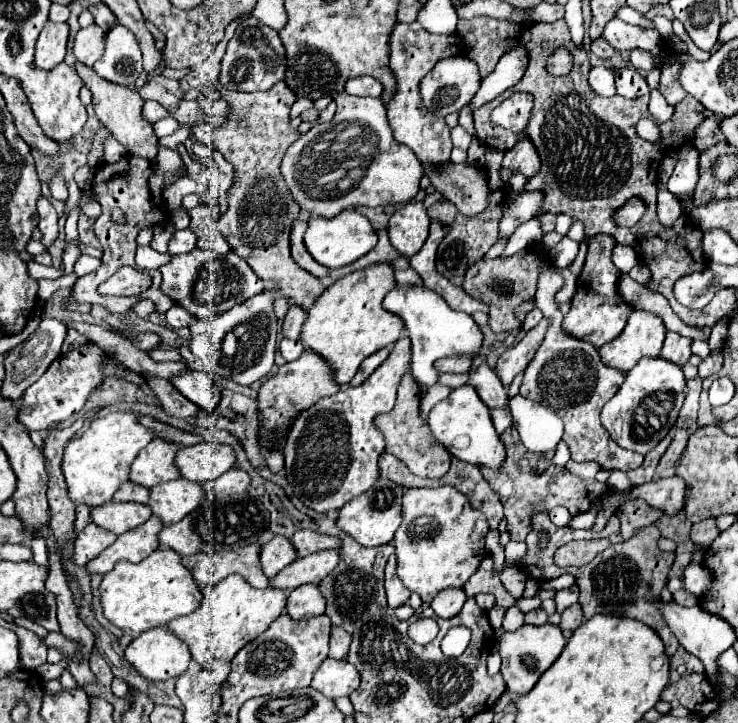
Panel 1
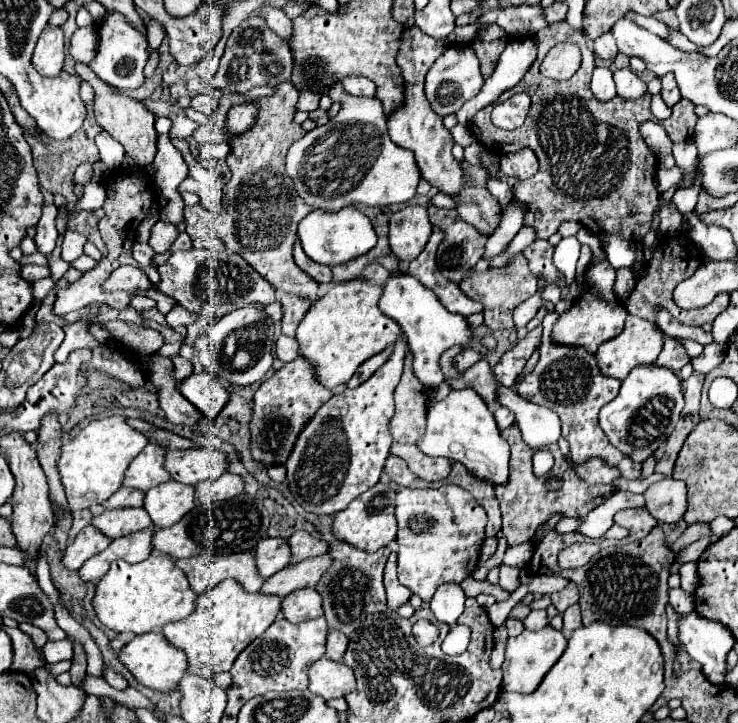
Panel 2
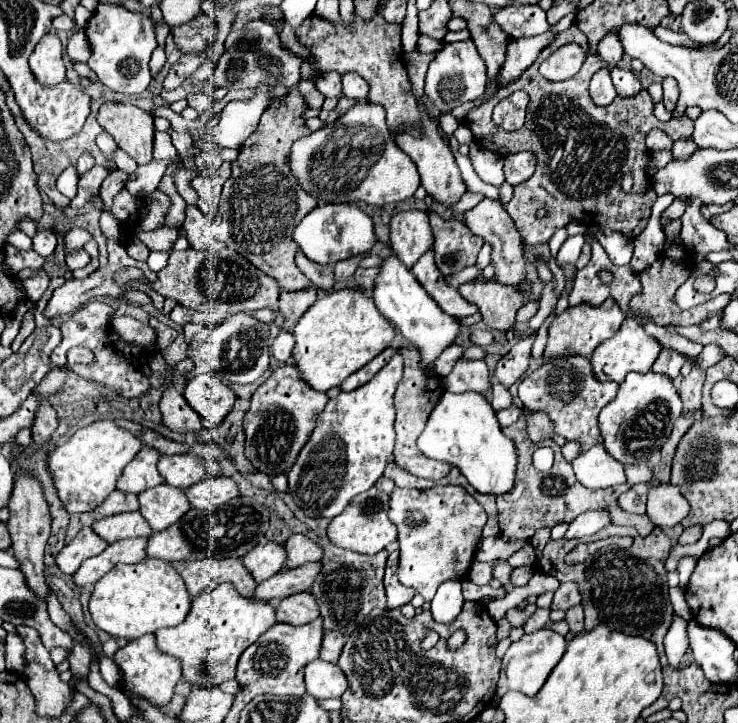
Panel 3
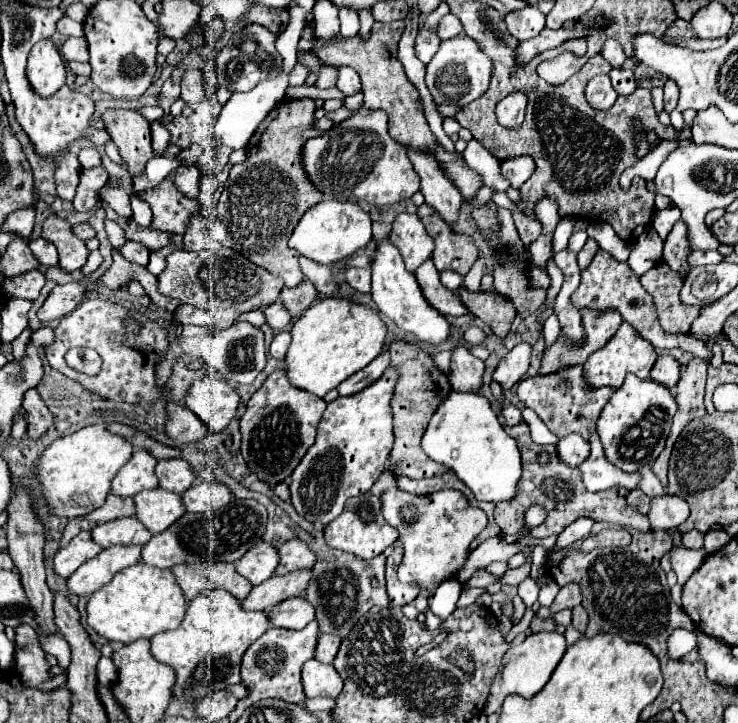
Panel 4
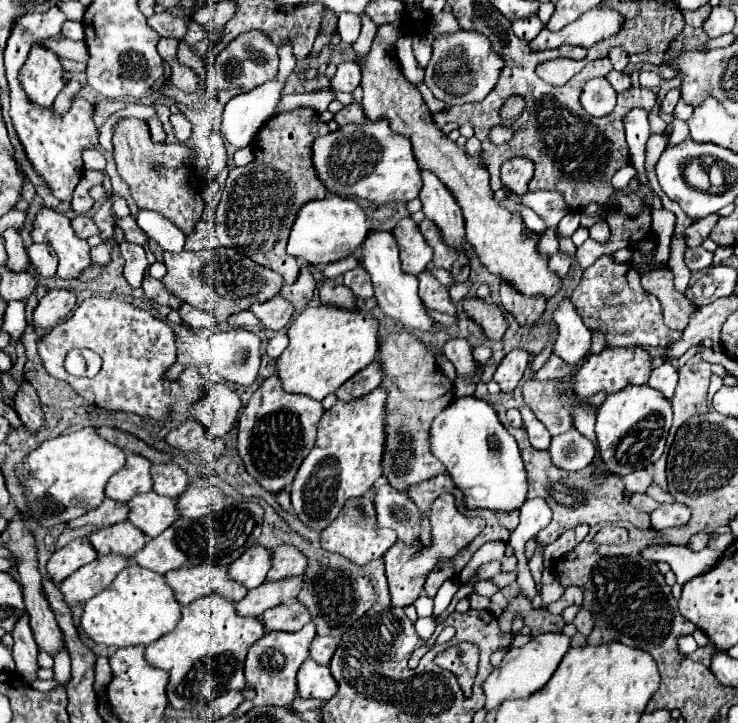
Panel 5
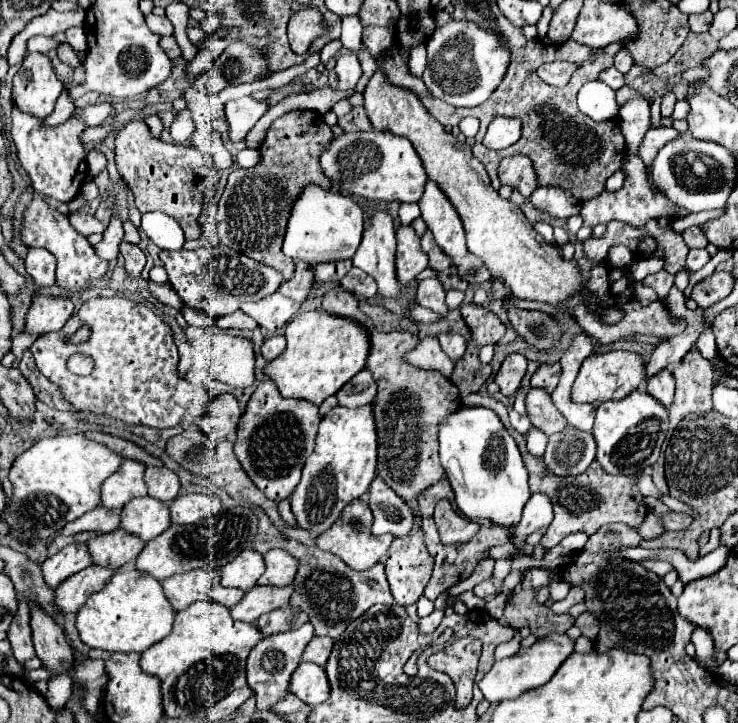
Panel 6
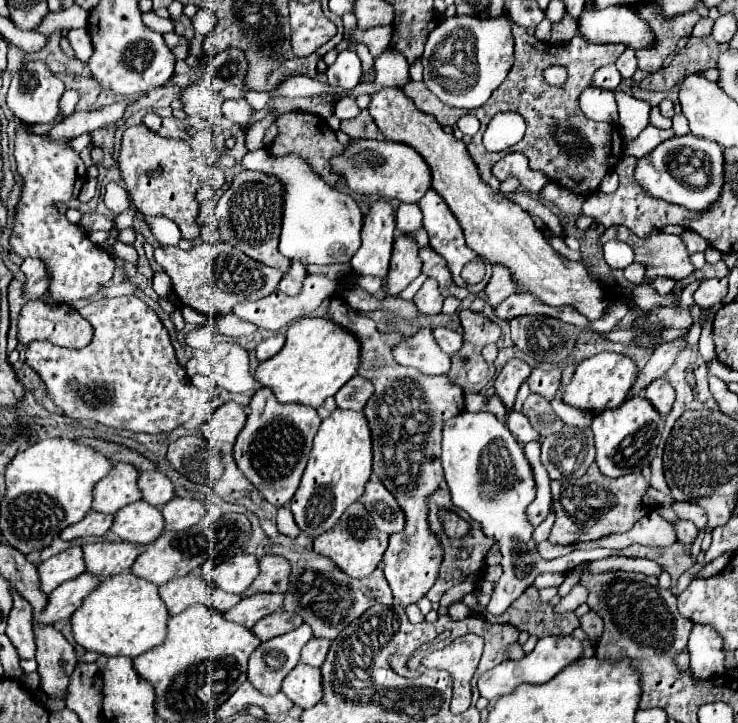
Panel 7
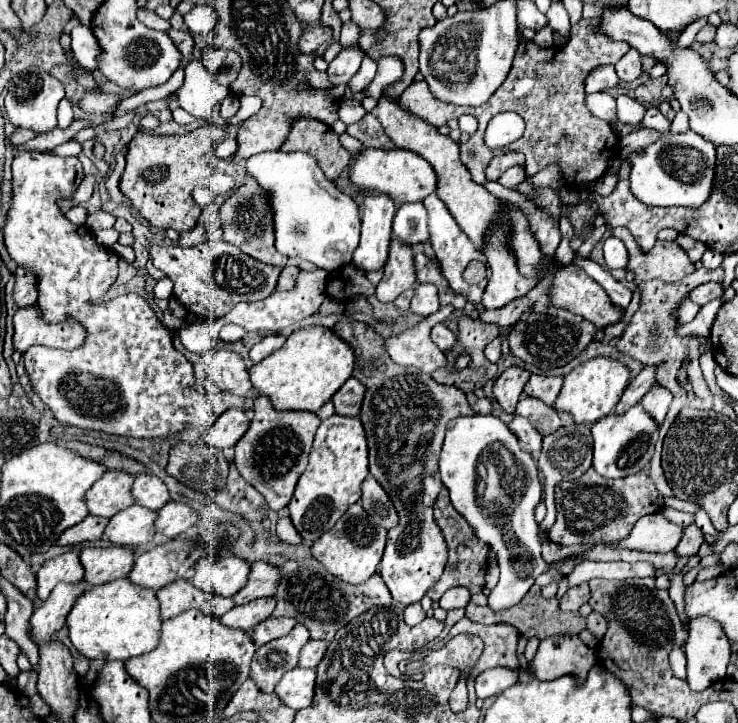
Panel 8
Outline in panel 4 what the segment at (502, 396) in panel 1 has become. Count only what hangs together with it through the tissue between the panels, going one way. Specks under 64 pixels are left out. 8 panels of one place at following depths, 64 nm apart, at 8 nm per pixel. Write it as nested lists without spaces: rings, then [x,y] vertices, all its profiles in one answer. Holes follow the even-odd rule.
[[[454,348],[452,352],[452,372],[448,376],[454,392],[480,392],[484,362],[474,358],[466,348]]]

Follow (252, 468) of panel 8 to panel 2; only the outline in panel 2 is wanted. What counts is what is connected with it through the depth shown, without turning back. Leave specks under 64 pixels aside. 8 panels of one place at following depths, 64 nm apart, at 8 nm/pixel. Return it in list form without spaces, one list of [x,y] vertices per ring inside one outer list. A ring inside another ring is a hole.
[[[298,356],[292,362],[286,362],[280,370],[276,370],[268,380],[260,384],[254,394],[254,414],[250,422],[252,430],[252,456],[260,460],[264,466],[270,464],[284,464],[288,452],[292,452],[292,444],[296,442],[296,432],[306,424],[308,416],[320,408],[330,396],[332,390],[322,386],[316,380],[316,368],[304,356]],[[268,400],[274,406],[268,406]]]

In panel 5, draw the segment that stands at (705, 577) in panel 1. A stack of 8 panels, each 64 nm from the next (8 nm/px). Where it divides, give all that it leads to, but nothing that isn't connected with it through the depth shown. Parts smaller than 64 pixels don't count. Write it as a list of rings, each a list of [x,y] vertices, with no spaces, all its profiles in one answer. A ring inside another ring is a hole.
[[[658,546],[658,548],[648,548],[648,552],[644,552],[644,556],[648,556],[650,560],[656,562],[668,562],[672,572],[678,578],[678,584],[684,586],[688,580],[704,574],[706,570],[710,570],[722,552],[704,548],[700,552],[692,552],[686,546]]]

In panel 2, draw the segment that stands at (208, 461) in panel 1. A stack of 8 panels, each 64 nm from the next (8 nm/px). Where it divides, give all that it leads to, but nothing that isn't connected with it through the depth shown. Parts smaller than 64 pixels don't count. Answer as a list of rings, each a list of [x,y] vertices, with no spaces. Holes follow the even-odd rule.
[[[216,448],[170,450],[164,466],[174,480],[196,486],[204,480],[216,480],[228,470],[228,456]]]

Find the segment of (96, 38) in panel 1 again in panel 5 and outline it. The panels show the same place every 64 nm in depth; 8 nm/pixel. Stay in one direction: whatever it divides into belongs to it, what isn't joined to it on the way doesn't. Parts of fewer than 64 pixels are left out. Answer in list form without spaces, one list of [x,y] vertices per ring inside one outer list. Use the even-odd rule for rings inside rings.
[[[48,38],[48,40],[42,40],[44,46],[48,46],[50,50],[54,50],[58,56],[62,58],[70,58],[70,60],[78,60],[78,62],[86,62],[88,60],[88,50],[86,50],[86,44],[84,40],[54,40],[54,38]]]

